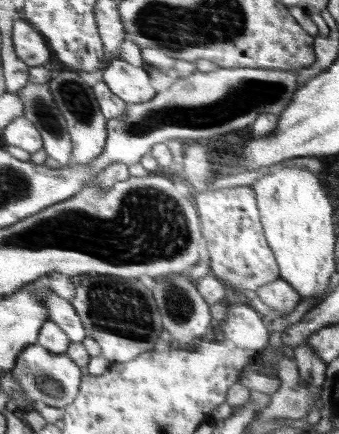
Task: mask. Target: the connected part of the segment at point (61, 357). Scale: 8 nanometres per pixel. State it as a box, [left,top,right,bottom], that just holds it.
[16,342,84,408]

